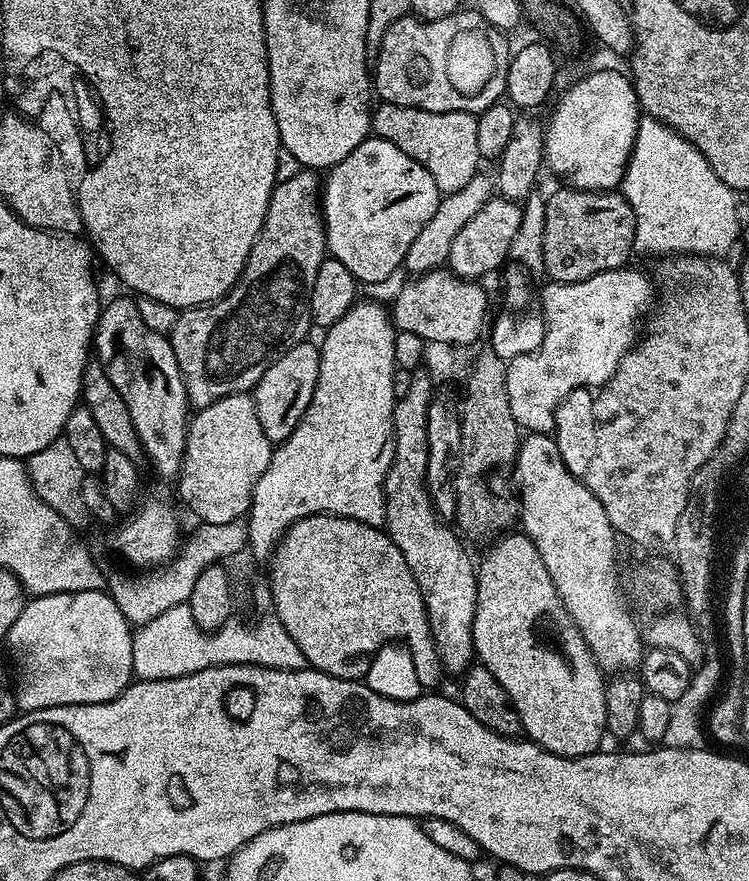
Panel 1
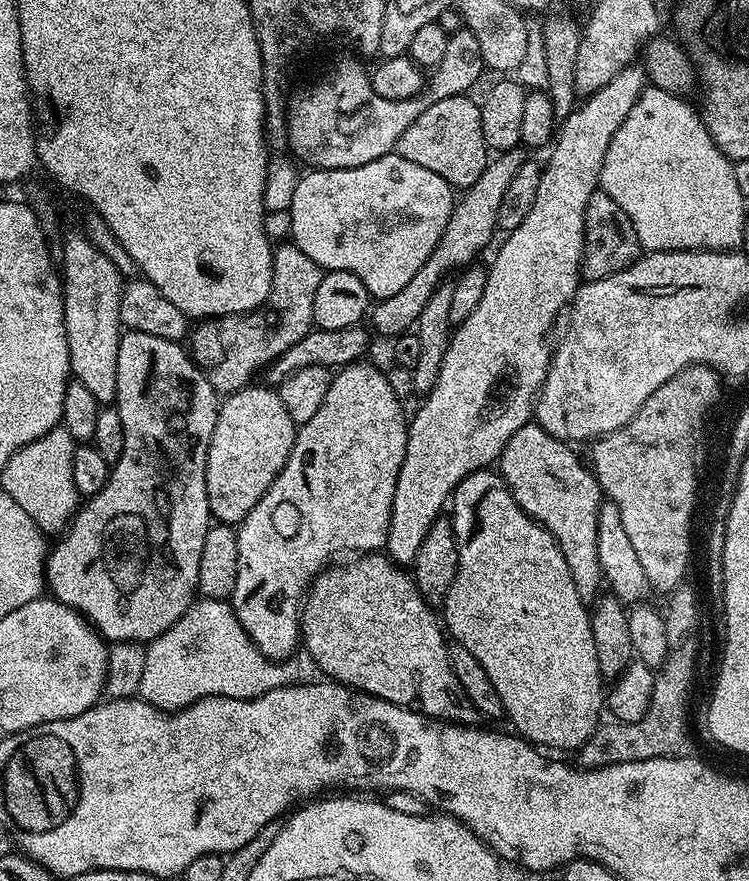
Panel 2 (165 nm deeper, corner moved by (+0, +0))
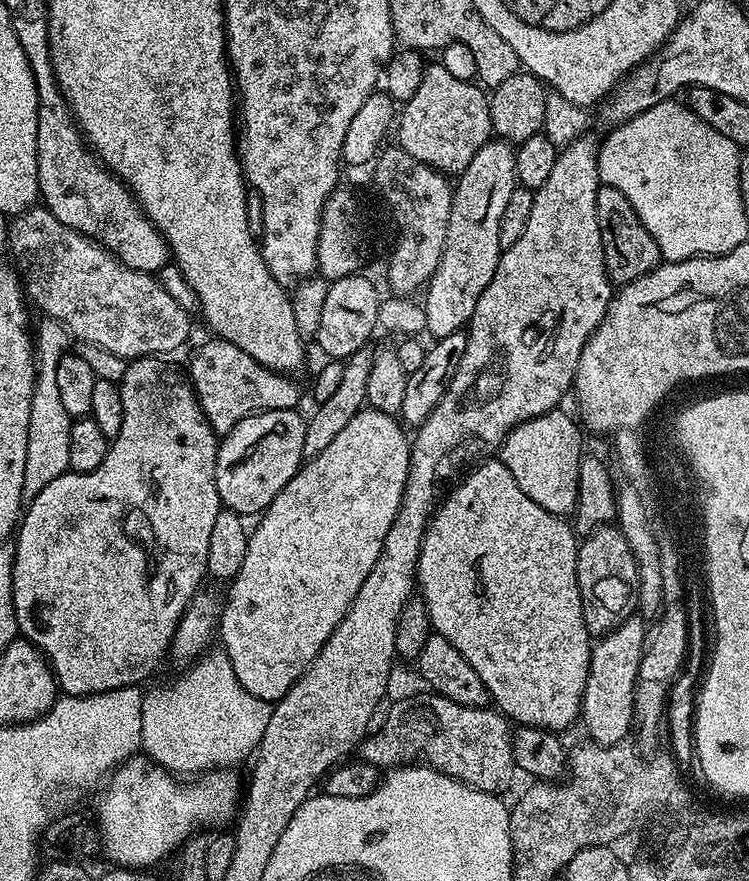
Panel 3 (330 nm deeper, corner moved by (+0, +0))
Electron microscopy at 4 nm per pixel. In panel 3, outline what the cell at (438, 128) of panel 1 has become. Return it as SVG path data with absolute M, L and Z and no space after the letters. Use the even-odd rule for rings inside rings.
M432 62L425 67L422 82L418 82L418 90L414 90L414 98L403 101L398 112L398 123L394 128L394 136L398 139L398 147L406 150L410 158L418 158L418 162L437 168L445 174L459 174L470 166L470 158L482 150L482 146L493 135L490 118L490 96L479 83L469 82L462 78L454 78L454 74L446 71L446 66Z

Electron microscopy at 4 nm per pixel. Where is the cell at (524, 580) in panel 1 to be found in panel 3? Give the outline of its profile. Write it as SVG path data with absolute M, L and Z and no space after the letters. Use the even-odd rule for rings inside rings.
M499 458L485 459L477 463L472 470L473 472L449 496L447 493L439 501L436 511L432 513L432 518L428 522L416 567L418 595L424 600L426 610L430 614L433 633L446 638L446 642L450 642L450 646L454 646L454 650L458 650L458 654L462 654L462 658L466 658L466 662L474 666L478 678L482 678L486 686L491 703L503 712L509 721L520 726L546 728L549 732L563 733L563 728L570 727L575 720L577 723L580 716L580 703L586 690L586 678L590 670L590 654L593 646L593 641L586 630L586 622L582 618L582 598L576 577L577 533L565 517L550 514L550 510L542 510L538 502L530 502L530 498L522 494L518 482L514 482L514 474L506 470L506 466Z

